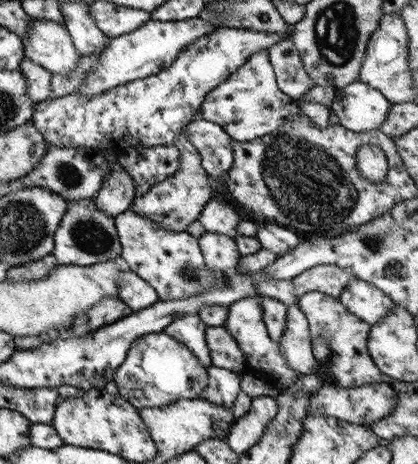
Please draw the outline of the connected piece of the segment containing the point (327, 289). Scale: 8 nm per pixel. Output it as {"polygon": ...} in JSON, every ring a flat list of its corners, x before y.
{"polygon":[[317,264,288,281,293,285,296,294,317,291,337,299,343,287,346,287,347,282,353,279,357,278,348,270,333,264]]}

